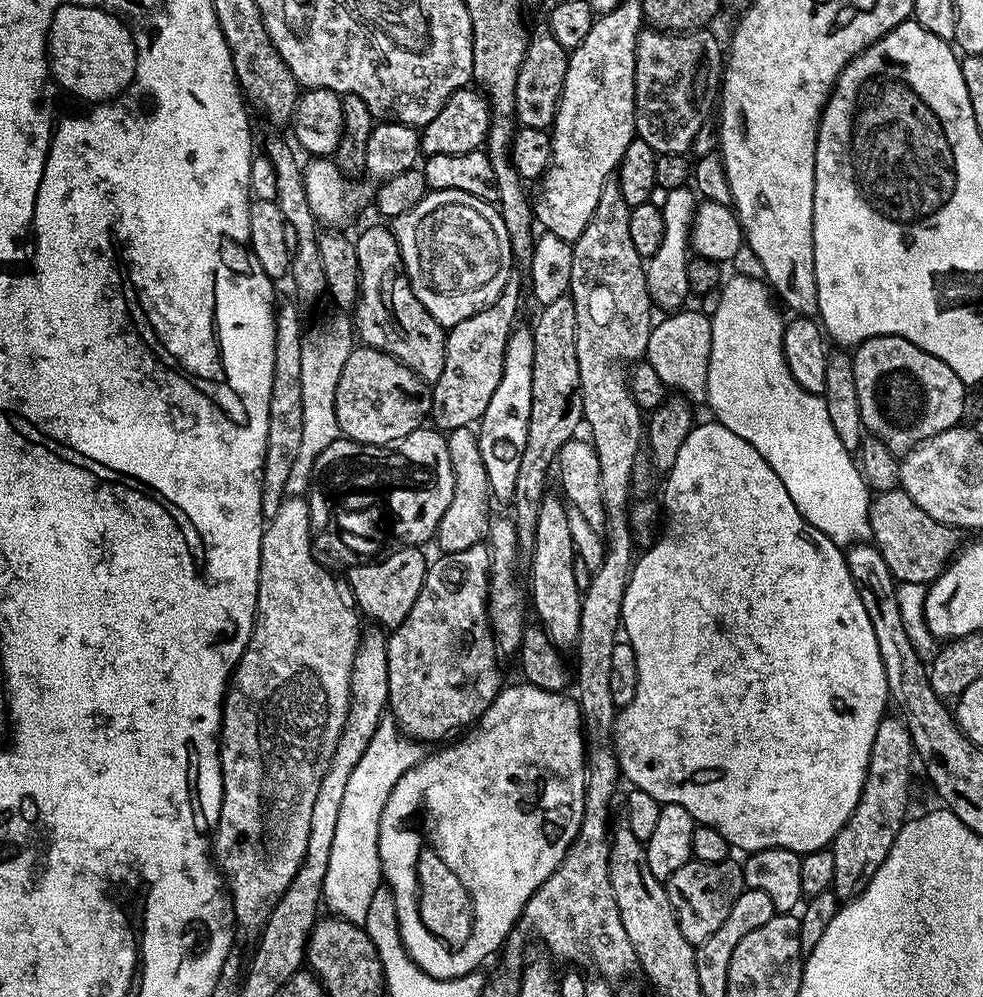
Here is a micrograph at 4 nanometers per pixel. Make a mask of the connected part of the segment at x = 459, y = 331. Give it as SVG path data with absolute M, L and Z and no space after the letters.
M510 278L495 302L466 318L466 322L458 322L447 329L442 378L438 378L438 382L430 388L435 415L479 418L483 414L502 379L507 338L517 323L516 311L519 308L520 284L516 278Z

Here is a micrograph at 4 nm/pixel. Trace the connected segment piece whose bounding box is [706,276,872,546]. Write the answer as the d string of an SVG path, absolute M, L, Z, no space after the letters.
M732 276L723 281L721 292L721 302L718 305L718 312L711 317L713 341L710 345L710 360L708 374L708 391L706 404L712 407L715 423L726 426L726 430L734 430L734 434L738 434L738 438L746 438L746 442L750 442L750 446L754 446L754 450L758 450L758 454L762 454L762 458L766 458L766 462L774 470L774 474L778 474L778 478L782 478L782 486L786 486L786 494L790 494L790 498L794 498L794 506L798 506L798 510L806 518L806 522L810 522L818 530L822 530L822 534L826 534L826 538L830 538L835 544L841 546L851 546L867 541L872 534L872 527L868 521L868 510L870 507L870 489L868 483L864 480L864 474L860 471L857 461L854 459L853 453L846 450L846 446L842 446L842 438L838 438L838 433L834 431L834 422L830 422L830 410L826 410L826 402L823 395L816 395L798 384L794 375L790 372L790 366L784 357L783 338L786 327L786 320L780 317L781 309L772 305L774 302L773 293L770 291L769 285L763 279L755 280L752 276Z

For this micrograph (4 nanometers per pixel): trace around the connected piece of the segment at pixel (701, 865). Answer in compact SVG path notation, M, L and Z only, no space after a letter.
M693 858L666 881L668 897L676 912L678 926L686 942L693 946L706 942L706 938L710 938L710 934L714 934L714 930L718 930L718 926L726 922L734 902L738 902L744 892L744 869L739 863L735 864L734 860L729 858L711 864Z

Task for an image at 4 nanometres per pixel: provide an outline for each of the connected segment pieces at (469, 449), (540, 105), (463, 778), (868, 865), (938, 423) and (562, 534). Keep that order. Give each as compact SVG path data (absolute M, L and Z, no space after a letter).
M470 427L456 428L447 433L448 449L450 450L450 466L454 470L454 498L450 498L450 506L446 506L446 514L436 527L434 544L440 547L441 553L470 550L470 546L481 543L488 535L488 485L486 467L482 464L479 453L477 433Z
M546 26L531 29L528 45L518 70L518 82L514 86L515 123L521 128L551 129L556 111L560 105L562 86L566 82L566 66L570 52L554 38Z
M524 682L501 687L494 702L476 721L467 733L465 740L444 748L441 752L425 755L423 760L406 770L397 785L390 792L382 810L380 829L378 830L378 850L383 868L383 879L392 891L392 904L396 908L396 925L408 956L427 976L439 980L453 980L455 976L466 976L475 972L487 956L503 949L509 936L513 935L515 924L521 923L526 902L558 870L566 858L566 850L574 842L582 826L582 814L586 806L586 782L588 766L586 763L586 733L584 717L580 714L580 705L571 695L564 692L547 692L538 686Z
M885 715L884 721L880 723L858 806L854 806L850 818L830 845L834 854L834 882L831 891L835 892L837 900L841 902L854 899L862 894L862 890L866 890L866 886L870 886L870 878L874 878L874 874L878 874L878 866L886 862L886 854L890 854L890 846L894 846L894 838L909 815L914 732L901 717L899 720L892 715Z
M875 336L855 345L852 356L854 366L854 386L858 390L858 410L862 414L862 423L871 435L876 436L890 451L897 454L907 454L914 448L919 448L939 432L945 432L957 427L964 416L963 380L946 366L934 354L926 354L914 342L901 336Z
M545 495L542 506L538 510L538 526L534 534L534 550L530 554L532 560L532 592L530 588L530 604L536 607L536 616L539 627L544 629L553 644L561 650L573 647L578 638L578 626L580 625L580 597L582 589L578 582L574 582L574 562L577 560L574 542L570 538L570 522L568 508L565 501L559 495Z

